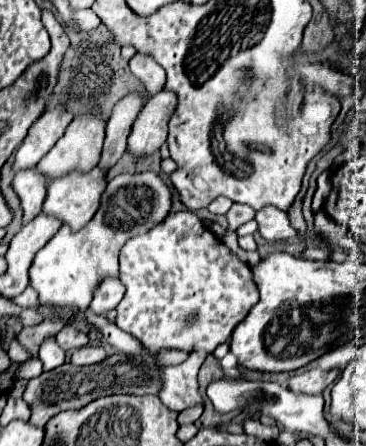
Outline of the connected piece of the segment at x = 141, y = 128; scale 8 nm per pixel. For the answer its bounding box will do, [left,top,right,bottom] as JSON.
[128,91,178,157]

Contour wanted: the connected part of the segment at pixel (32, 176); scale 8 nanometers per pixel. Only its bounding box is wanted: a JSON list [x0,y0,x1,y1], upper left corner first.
[12,169,48,223]

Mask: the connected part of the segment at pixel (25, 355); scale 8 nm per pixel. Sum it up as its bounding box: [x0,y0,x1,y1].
[8,337,30,363]

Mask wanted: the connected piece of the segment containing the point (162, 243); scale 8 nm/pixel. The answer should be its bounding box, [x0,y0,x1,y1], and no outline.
[116,211,258,353]

